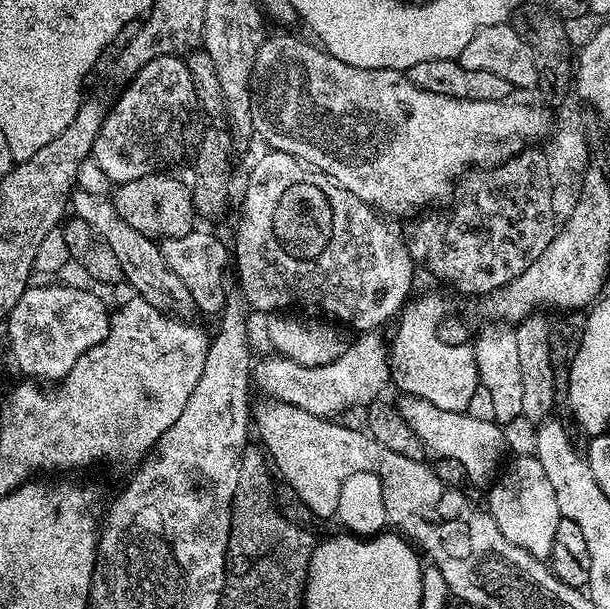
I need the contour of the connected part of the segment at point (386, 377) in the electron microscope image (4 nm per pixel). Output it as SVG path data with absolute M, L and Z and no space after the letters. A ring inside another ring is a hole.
M363 334L358 337L356 344L348 343L343 352L336 360L329 362L325 366L305 366L293 362L289 358L278 354L270 354L263 361L256 363L253 368L253 384L256 389L259 388L264 393L264 397L272 400L280 400L282 404L292 404L301 410L309 410L309 414L317 414L328 418L338 417L338 412L343 412L346 408L362 409L371 401L380 399L382 390L392 379L391 365L389 363L388 353L384 350L385 340L379 337L379 334Z

